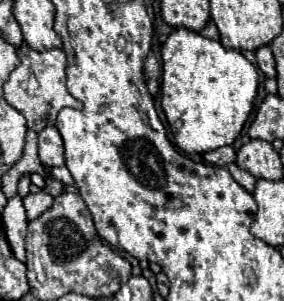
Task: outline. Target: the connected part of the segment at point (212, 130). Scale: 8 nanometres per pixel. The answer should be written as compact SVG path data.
M176 28L162 46L162 108L176 146L186 154L204 154L232 144L254 108L258 70L238 50L226 50L218 40Z

